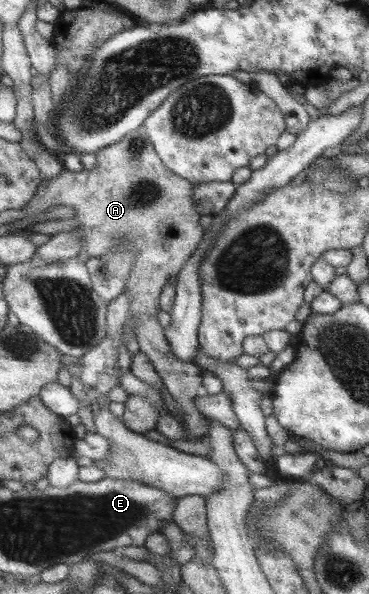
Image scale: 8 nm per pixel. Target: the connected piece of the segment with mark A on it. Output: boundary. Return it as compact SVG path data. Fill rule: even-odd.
M140 125L138 128L127 132L117 143L112 143L106 145L102 150L98 151L95 154L95 161L96 166L92 170L84 170L82 169L79 172L71 172L65 169L61 170L61 173L56 178L43 178L39 182L37 186L37 190L34 193L34 196L23 206L22 210L27 212L27 215L36 216L44 212L49 206L72 206L76 213L72 218L76 216L79 221L79 225L76 228L76 232L80 234L80 251L78 252L85 252L89 259L97 259L100 256L104 256L106 252L110 252L112 248L116 248L116 246L124 246L134 259L132 259L132 271L130 271L130 275L128 275L128 279L124 283L124 290L122 292L126 292L128 296L130 296L130 303L128 303L128 317L133 318L133 325L135 326L135 339L137 340L137 344L139 346L139 351L143 352L148 358L150 364L154 368L156 375L161 379L164 388L169 392L172 399L176 401L178 405L178 410L180 410L181 414L181 422L183 424L183 429L185 430L185 438L186 440L200 438L206 434L208 427L209 427L209 420L200 414L200 411L194 406L193 398L202 392L201 386L201 370L198 369L192 363L186 364L186 362L182 363L176 358L176 355L171 351L169 347L168 341L166 340L165 334L163 333L164 329L160 326L158 319L156 318L156 314L159 311L158 304L159 304L159 294L161 293L162 287L166 284L170 276L174 276L180 272L180 268L184 266L184 262L188 260L188 256L198 248L200 242L202 242L202 238L204 238L204 231L199 224L199 214L194 210L193 207L193 184L188 182L186 179L183 179L181 176L170 172L163 164L162 161L159 159L159 156L156 154L156 151L153 149L152 144L148 140L146 129L143 125Z

